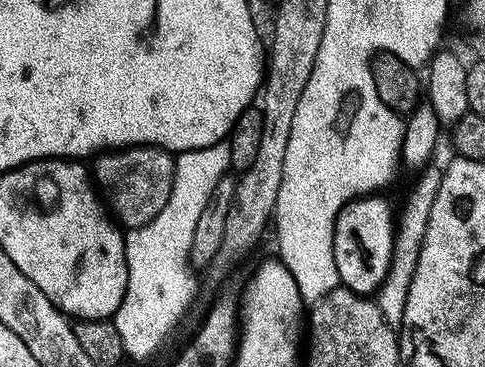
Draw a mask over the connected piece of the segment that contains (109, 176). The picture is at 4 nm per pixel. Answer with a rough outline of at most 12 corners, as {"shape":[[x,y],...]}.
{"shape":[[106,150],[92,179],[118,225],[142,228],[167,206],[170,153]]}

